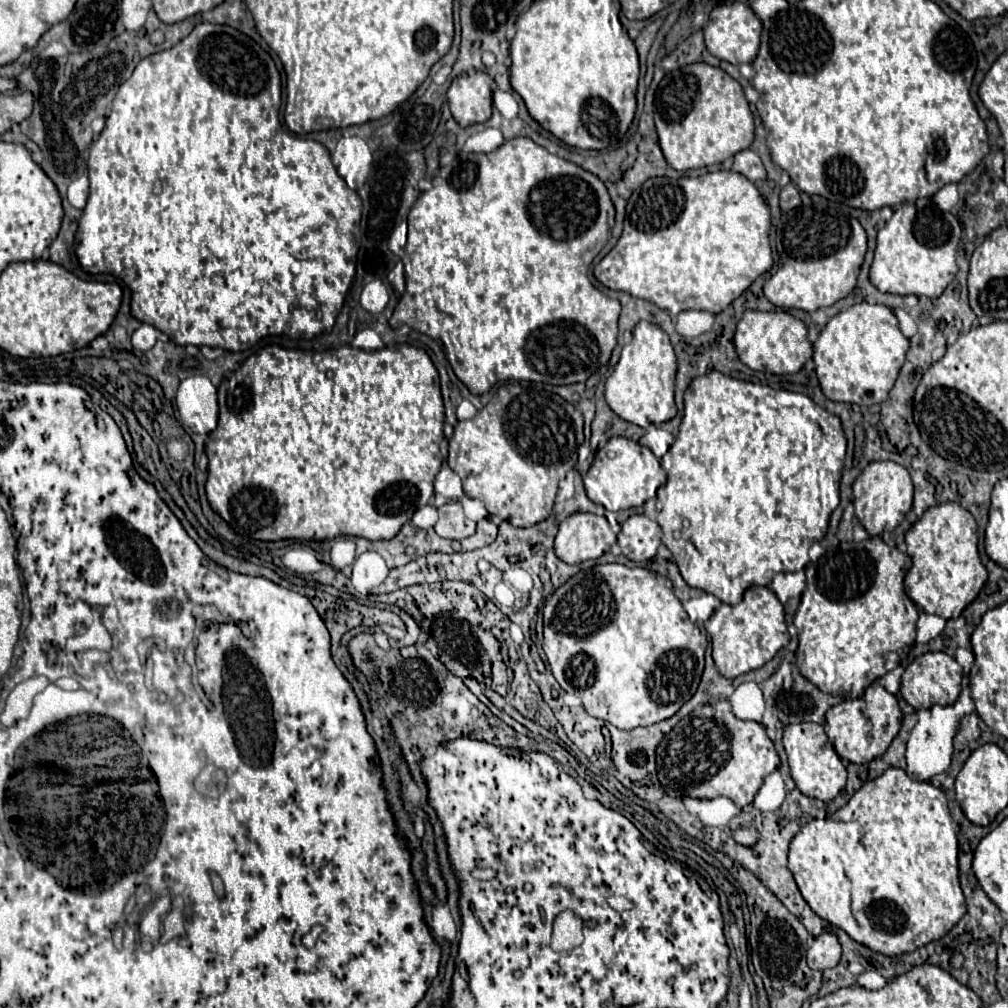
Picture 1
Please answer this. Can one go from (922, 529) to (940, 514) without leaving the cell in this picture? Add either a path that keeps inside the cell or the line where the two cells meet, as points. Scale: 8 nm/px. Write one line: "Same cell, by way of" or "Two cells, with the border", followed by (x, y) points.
Same cell, by way of (928, 518)

